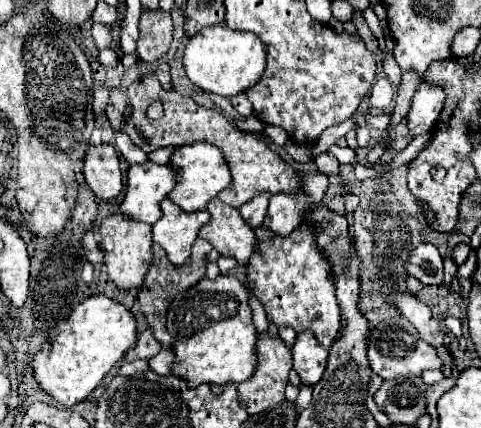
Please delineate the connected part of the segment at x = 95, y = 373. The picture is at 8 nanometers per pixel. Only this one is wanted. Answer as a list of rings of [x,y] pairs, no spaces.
[[[104,294],[88,296],[72,310],[66,322],[56,326],[48,348],[42,348],[34,356],[32,366],[36,372],[36,382],[60,406],[70,408],[82,402],[102,382],[102,378],[124,358],[130,346],[136,344],[136,336],[136,318],[124,304]]]

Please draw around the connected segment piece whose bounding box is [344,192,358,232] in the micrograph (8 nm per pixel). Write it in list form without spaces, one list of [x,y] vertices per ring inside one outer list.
[[[344,192],[344,204],[346,204],[346,218],[348,218],[348,222],[350,222],[350,232],[354,232],[352,230],[352,212],[358,208],[358,196],[352,196],[350,192]]]

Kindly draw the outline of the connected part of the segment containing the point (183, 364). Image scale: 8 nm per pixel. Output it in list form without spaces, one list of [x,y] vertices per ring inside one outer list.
[[[220,274],[216,280],[202,278],[192,288],[178,292],[168,308],[168,332],[176,338],[176,344],[172,348],[176,352],[176,366],[172,370],[176,376],[184,378],[190,388],[200,386],[202,382],[218,384],[218,386],[226,382],[244,382],[252,378],[258,366],[258,354],[256,354],[258,336],[252,322],[250,294],[248,288],[236,276]]]

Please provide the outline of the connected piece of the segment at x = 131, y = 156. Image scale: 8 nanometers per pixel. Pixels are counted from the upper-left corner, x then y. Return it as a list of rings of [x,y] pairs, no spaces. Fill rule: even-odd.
[[[118,130],[116,132],[116,150],[130,162],[130,164],[138,164],[138,162],[144,162],[148,156],[144,150],[140,150],[124,130]]]

